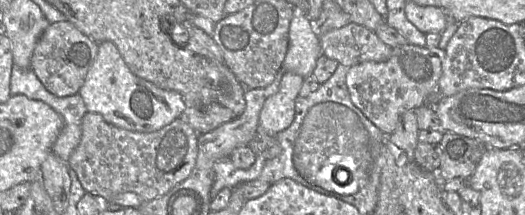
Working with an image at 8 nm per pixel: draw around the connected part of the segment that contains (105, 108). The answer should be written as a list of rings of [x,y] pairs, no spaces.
[[[109,41],[98,44],[98,54],[78,91],[86,109],[100,114],[116,127],[142,133],[154,132],[182,116],[185,102],[180,93],[165,90],[134,75],[116,46]]]

